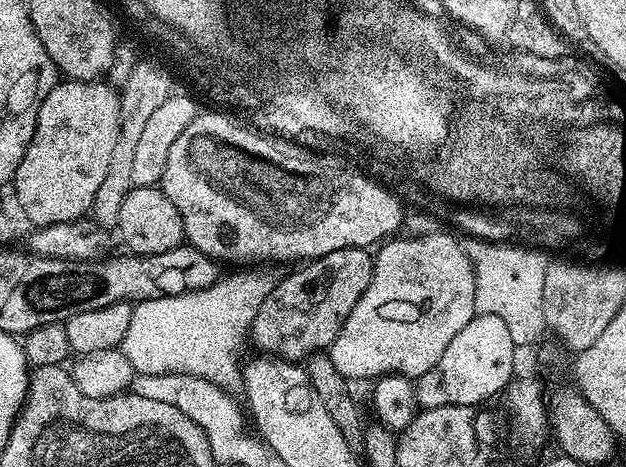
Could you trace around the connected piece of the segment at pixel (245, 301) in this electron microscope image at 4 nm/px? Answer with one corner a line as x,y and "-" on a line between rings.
256,270
251,275
229,275
218,278
207,289
184,291
181,295
164,295
158,299
142,299
131,313
131,329
127,329
127,337
123,337
120,351
131,361
137,375
194,375
200,379
211,381
230,393
236,392
243,383
243,367
237,364
237,354
241,351
241,342
250,334
255,313
259,313
259,305
267,301
267,293
275,289
277,279
264,275
264,270

